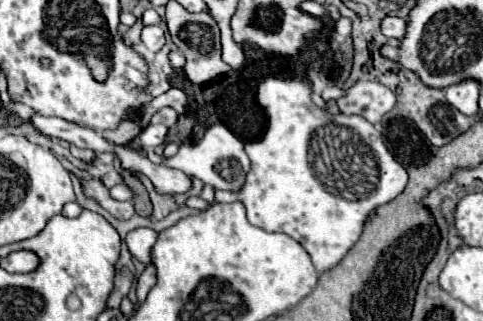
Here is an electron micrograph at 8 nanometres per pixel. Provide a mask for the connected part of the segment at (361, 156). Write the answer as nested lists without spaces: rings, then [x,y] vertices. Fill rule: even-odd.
[[[269,77],[257,89],[257,101],[265,113],[265,131],[255,141],[245,141],[245,153],[251,159],[251,171],[245,177],[243,189],[235,193],[215,191],[215,201],[241,201],[247,209],[247,219],[265,229],[287,233],[309,253],[315,269],[325,273],[333,269],[349,249],[359,241],[363,225],[371,211],[389,203],[407,185],[407,171],[387,151],[383,135],[359,115],[331,115],[311,101],[313,83],[307,77]]]

